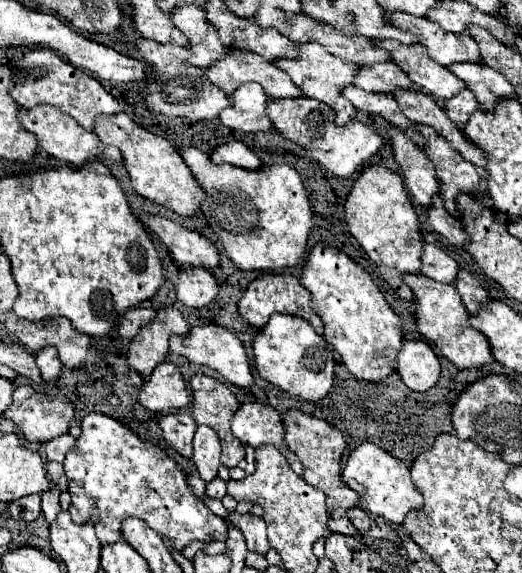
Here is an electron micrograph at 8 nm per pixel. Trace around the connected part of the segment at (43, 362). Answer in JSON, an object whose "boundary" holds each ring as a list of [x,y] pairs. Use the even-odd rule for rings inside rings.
{"boundary":[[[44,347],[40,353],[36,353],[36,365],[40,367],[44,381],[60,381],[64,375],[64,367],[56,347]]]}

